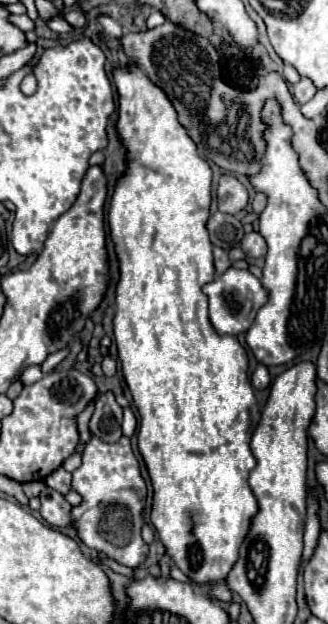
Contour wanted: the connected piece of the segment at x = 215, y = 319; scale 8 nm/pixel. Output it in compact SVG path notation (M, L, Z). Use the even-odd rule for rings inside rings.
M229 268L223 276L217 276L213 282L203 286L203 294L209 300L209 320L211 326L219 334L241 334L247 332L247 328L253 324L257 310L267 302L269 292L263 288L259 278L255 278L249 270L237 270ZM231 298L235 306L231 306Z

